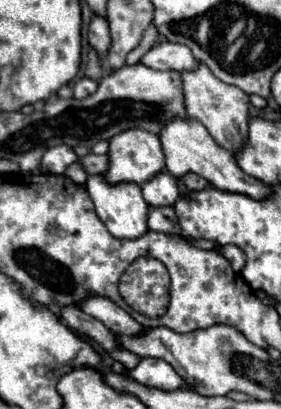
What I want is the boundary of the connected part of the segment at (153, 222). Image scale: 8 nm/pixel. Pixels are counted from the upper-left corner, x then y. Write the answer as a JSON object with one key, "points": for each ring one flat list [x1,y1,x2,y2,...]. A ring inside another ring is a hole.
{"points":[[150,206,148,210,148,228,156,230,156,232,164,232,164,234,172,234,178,230,178,220,176,220,176,212,172,206]]}

